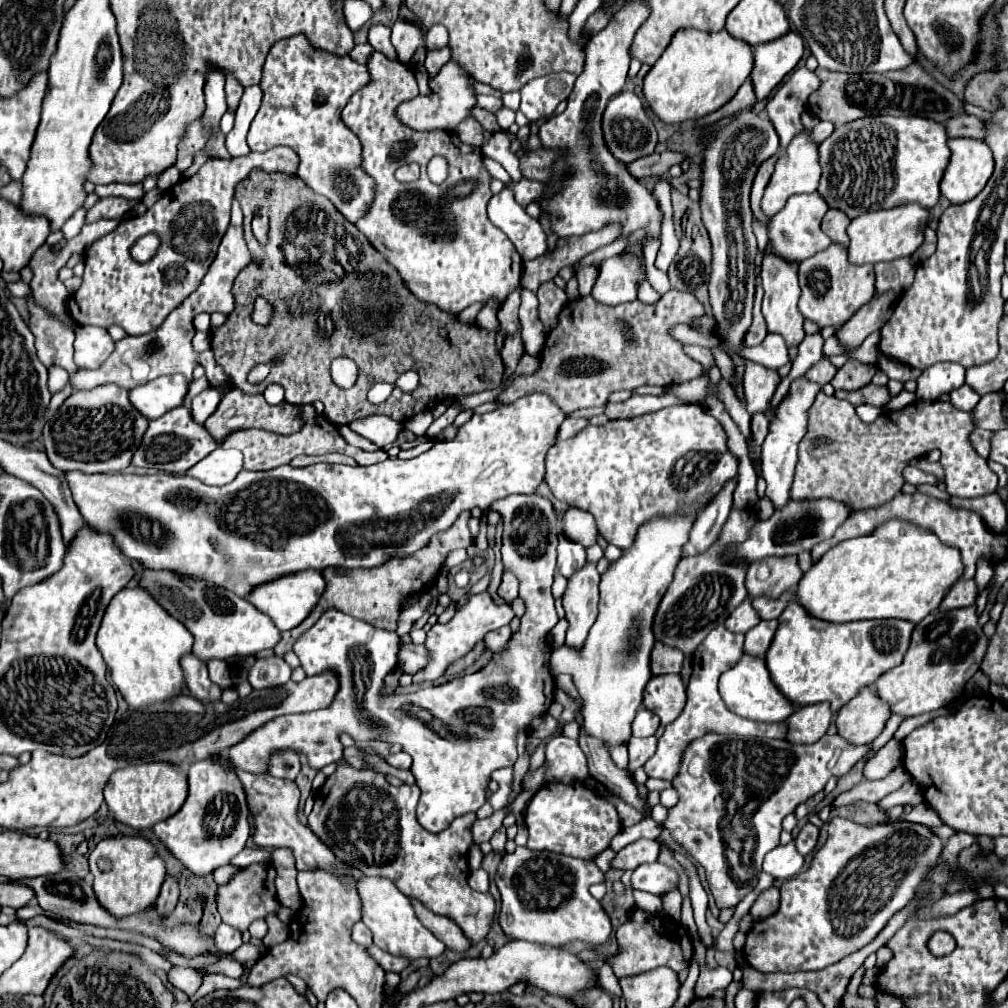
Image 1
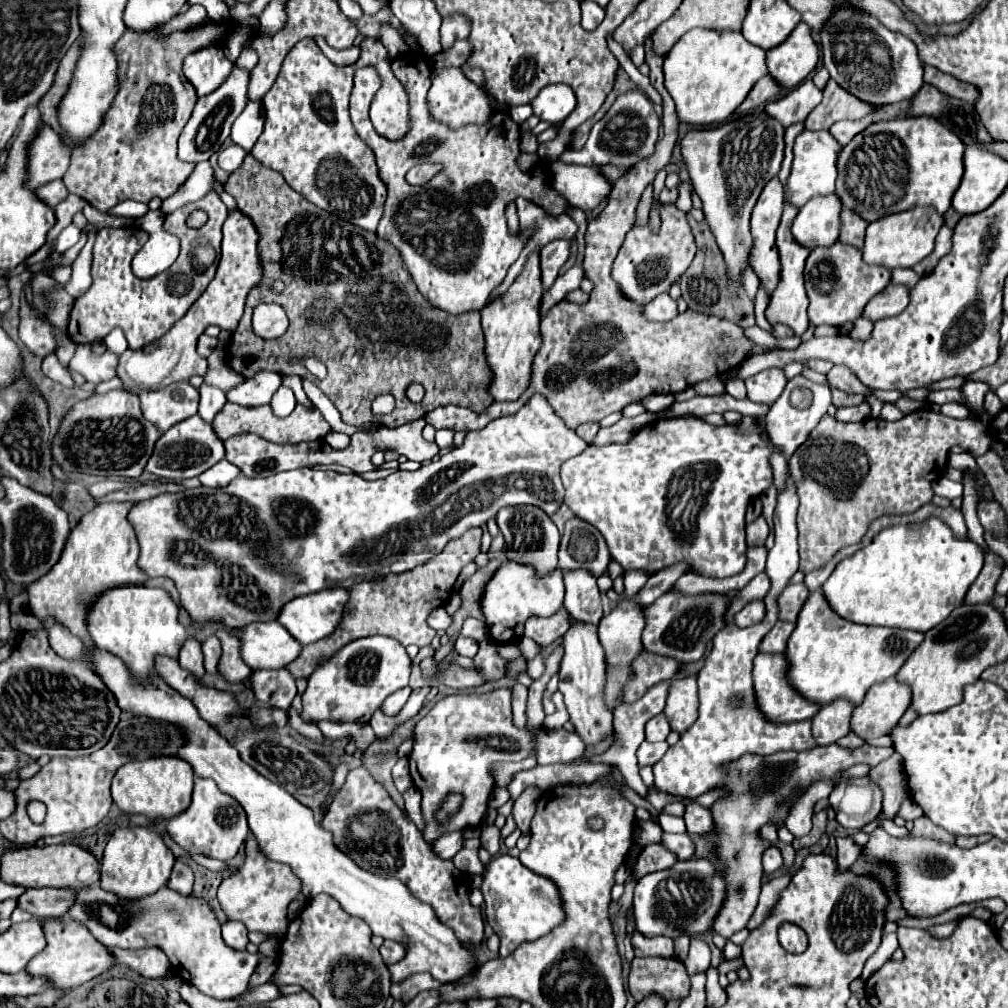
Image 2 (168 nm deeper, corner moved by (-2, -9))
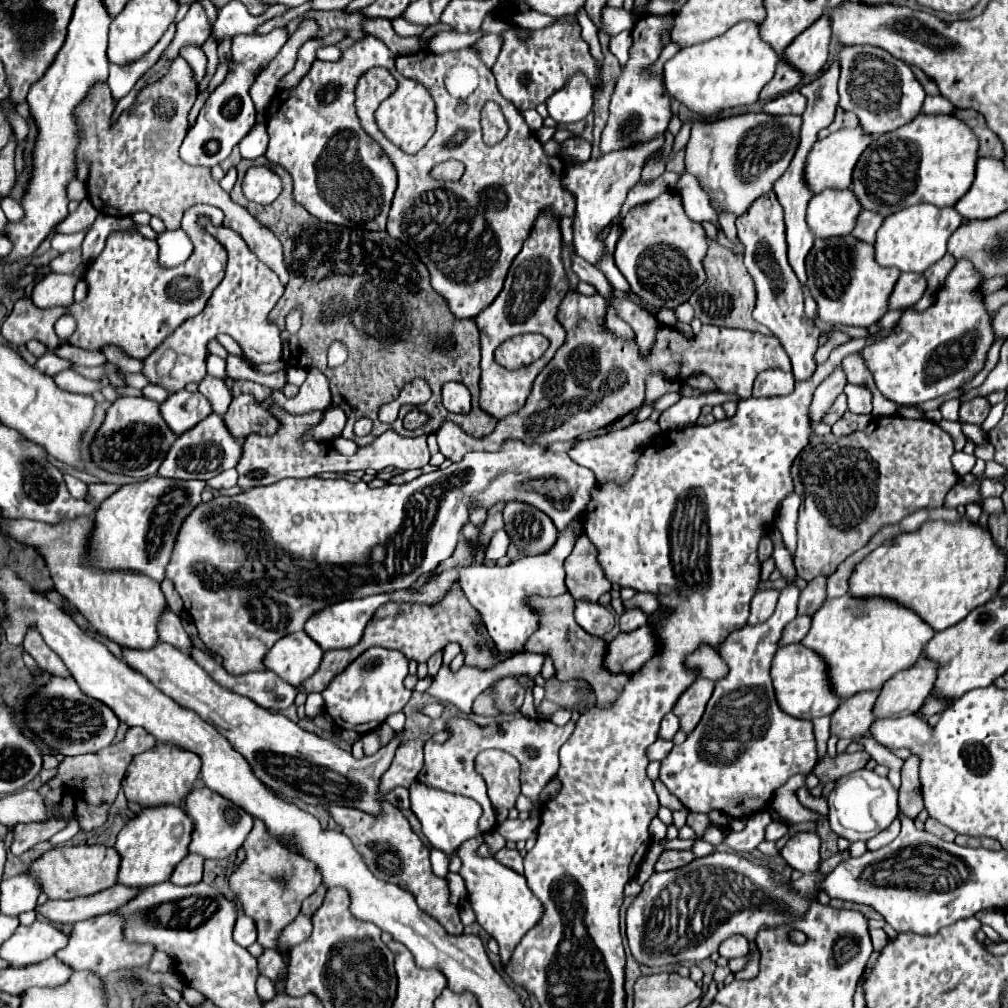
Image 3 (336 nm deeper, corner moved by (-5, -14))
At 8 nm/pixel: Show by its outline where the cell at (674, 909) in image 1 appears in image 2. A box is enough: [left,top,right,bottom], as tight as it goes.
[675,935,689,961]

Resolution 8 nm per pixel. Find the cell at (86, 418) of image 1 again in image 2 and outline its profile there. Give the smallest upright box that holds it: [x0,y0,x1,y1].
[51,389,159,479]

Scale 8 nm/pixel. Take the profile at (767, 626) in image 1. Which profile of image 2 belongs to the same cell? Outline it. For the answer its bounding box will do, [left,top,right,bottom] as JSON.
[759,621,793,653]

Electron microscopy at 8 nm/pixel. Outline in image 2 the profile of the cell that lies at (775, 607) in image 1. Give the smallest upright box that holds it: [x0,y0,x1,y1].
[777,585,807,623]

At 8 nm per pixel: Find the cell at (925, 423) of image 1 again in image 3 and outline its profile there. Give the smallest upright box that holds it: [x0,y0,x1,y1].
[792,416,960,582]

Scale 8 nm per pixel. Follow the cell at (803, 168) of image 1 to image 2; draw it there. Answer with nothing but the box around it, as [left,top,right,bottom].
[787,131,839,207]

